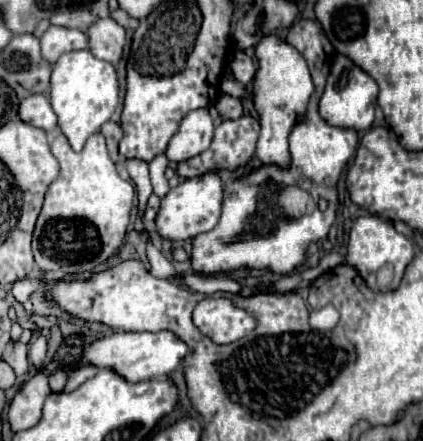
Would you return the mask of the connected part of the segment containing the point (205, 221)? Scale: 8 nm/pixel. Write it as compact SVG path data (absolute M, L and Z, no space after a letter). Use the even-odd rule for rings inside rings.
M207 172L199 178L189 178L183 184L169 190L169 194L161 200L161 206L157 210L155 226L161 238L165 240L189 240L203 232L209 232L217 226L219 214L221 214L221 200L223 200L223 186L217 172Z

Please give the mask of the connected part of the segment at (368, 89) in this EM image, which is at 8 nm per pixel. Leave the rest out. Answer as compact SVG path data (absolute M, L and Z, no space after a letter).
M337 56L333 62L333 68L329 72L325 92L319 100L319 114L321 118L337 128L353 128L357 132L365 132L371 128L375 120L375 108L377 108L377 94L379 88L375 80L363 72L357 64L353 64L347 56Z

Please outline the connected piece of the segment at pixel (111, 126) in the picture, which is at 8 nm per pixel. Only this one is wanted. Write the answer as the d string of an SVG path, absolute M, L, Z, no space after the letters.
M105 122L105 124L101 126L101 134L103 134L105 140L107 140L107 148L109 148L109 152L111 152L111 160L117 162L117 160L119 160L117 144L119 144L119 140L123 138L123 130L121 130L121 126L115 124L115 122Z

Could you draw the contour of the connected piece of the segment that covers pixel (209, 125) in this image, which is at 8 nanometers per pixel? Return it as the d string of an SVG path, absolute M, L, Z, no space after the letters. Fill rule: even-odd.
M205 108L193 110L181 120L181 128L171 138L165 156L169 162L179 164L205 152L211 146L211 140L213 140L213 120L209 116L209 110Z

